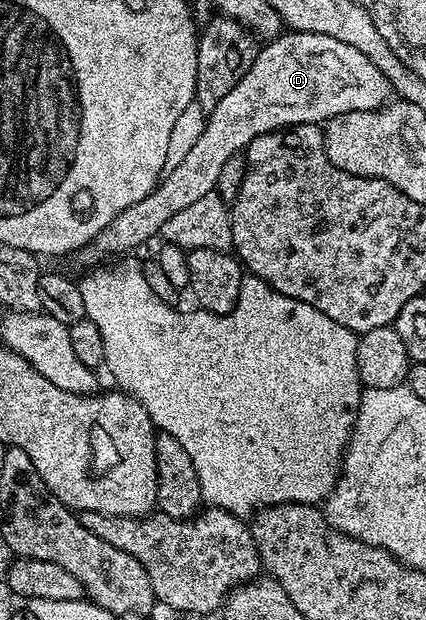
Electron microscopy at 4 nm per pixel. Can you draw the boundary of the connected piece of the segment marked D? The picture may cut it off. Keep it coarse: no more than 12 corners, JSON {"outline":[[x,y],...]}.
{"outline":[[284,31],[207,113],[141,202],[87,245],[134,253],[216,191],[270,132],[375,112],[393,89],[361,50]]}

